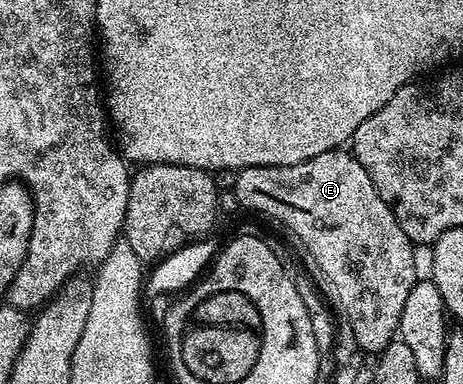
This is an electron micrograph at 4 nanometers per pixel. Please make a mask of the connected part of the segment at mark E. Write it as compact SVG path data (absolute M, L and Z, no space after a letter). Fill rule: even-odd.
M344 148L323 151L315 159L307 159L294 165L256 165L237 170L238 178L233 189L242 210L258 209L286 225L301 240L317 269L329 280L333 297L346 317L347 326L355 333L355 343L366 354L376 355L387 343L398 336L401 328L403 306L411 287L419 280L417 261L413 258L415 246L403 235L403 227L395 219L391 207L383 203L371 175L363 171L363 163Z

